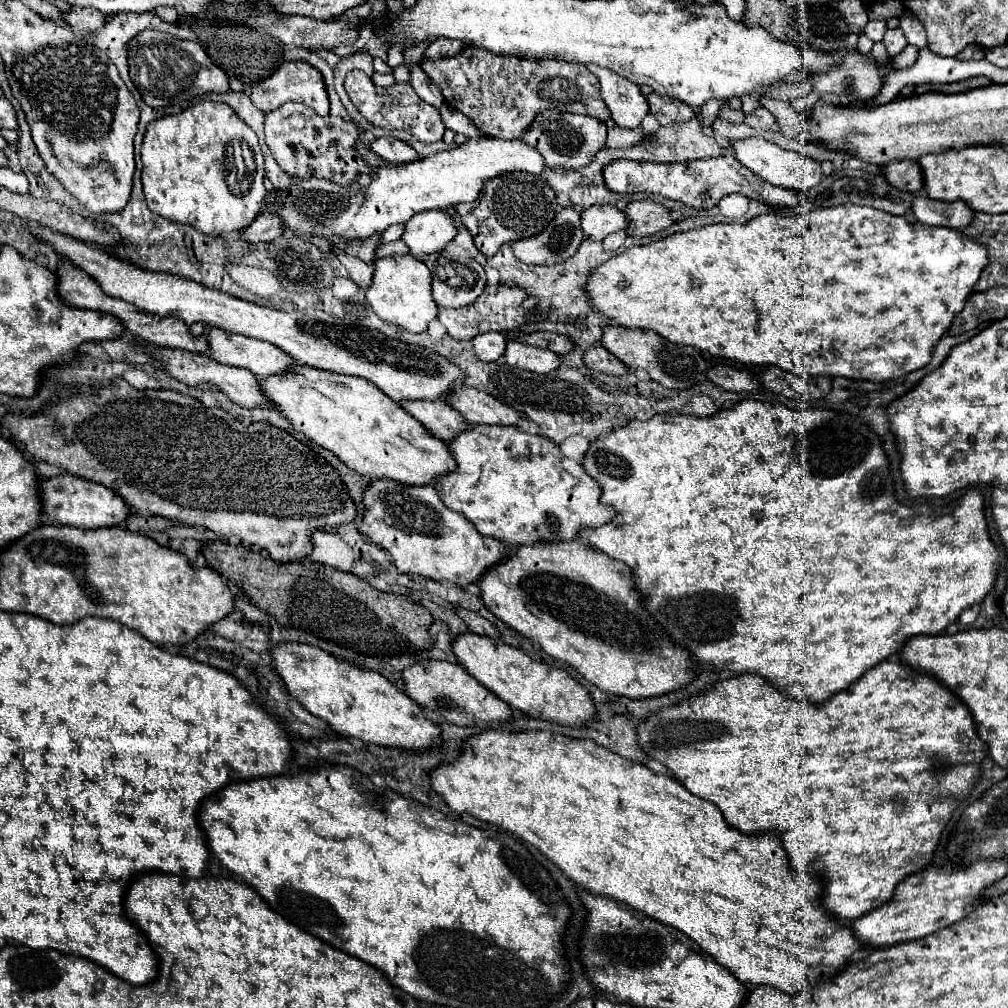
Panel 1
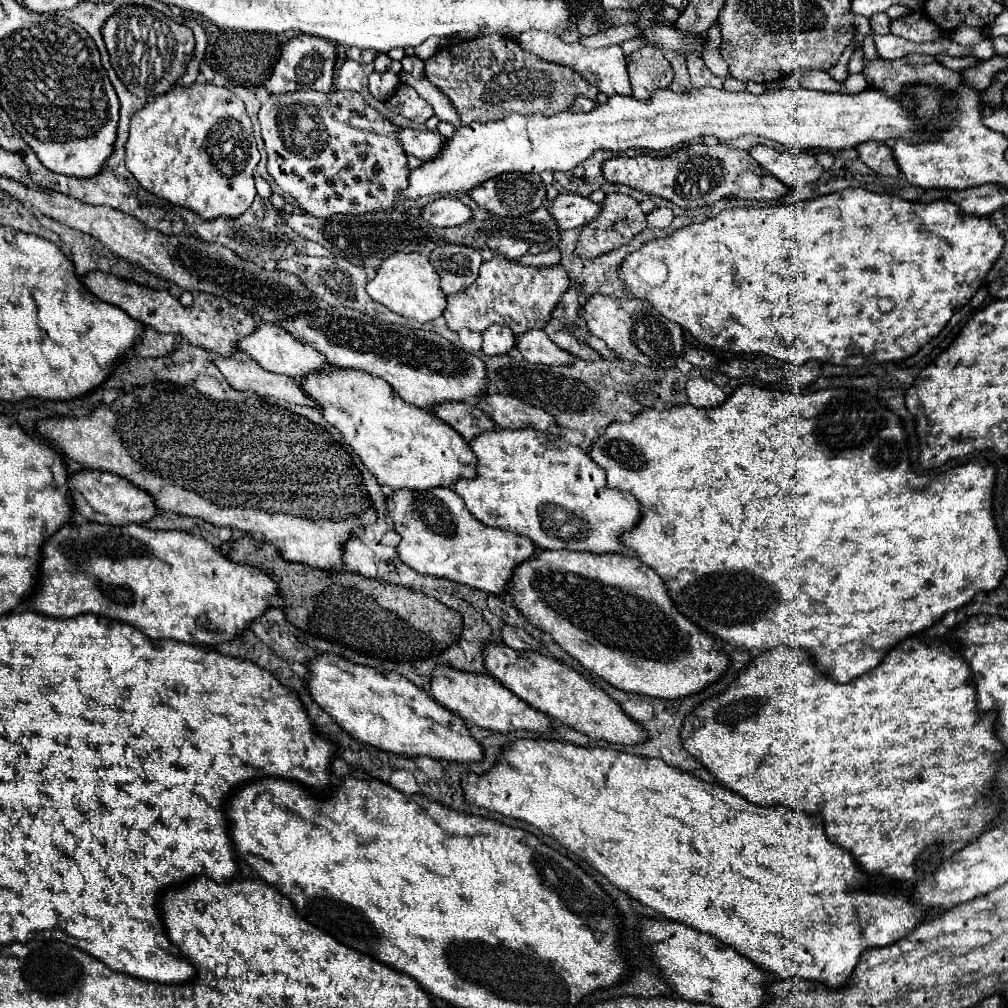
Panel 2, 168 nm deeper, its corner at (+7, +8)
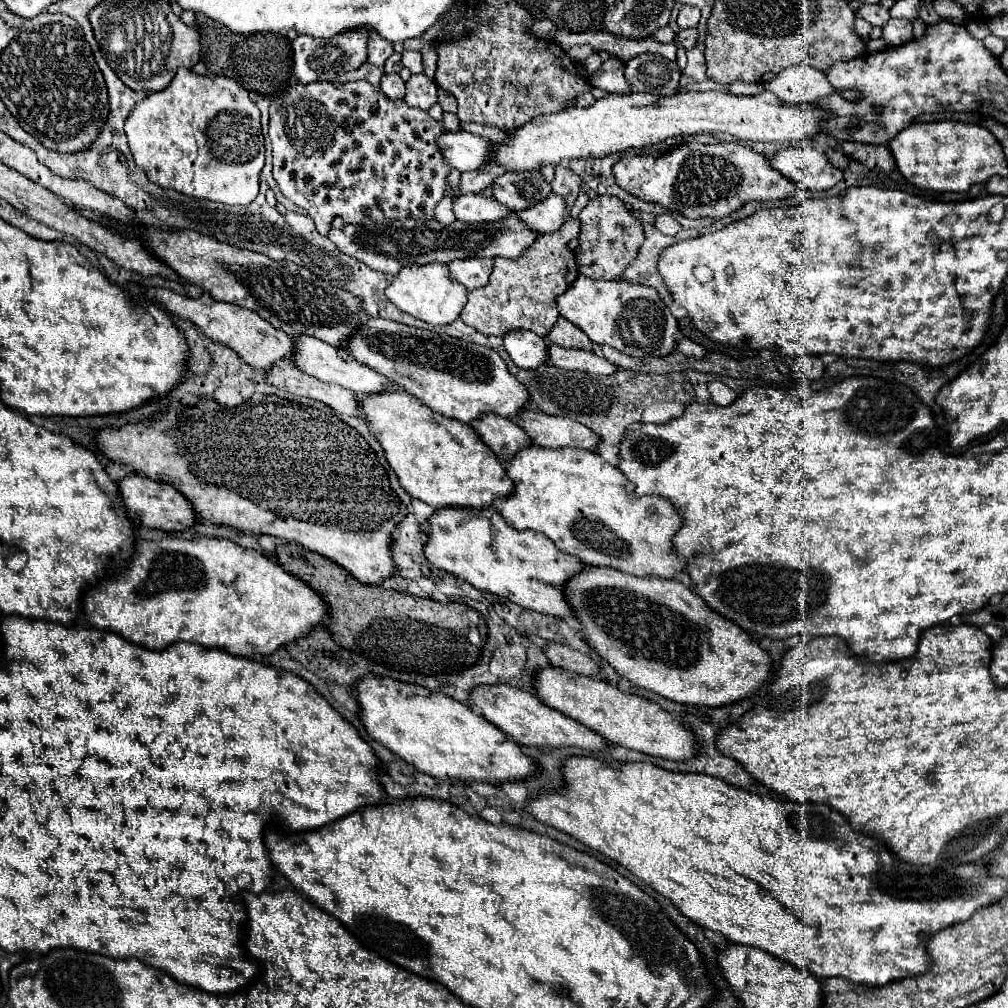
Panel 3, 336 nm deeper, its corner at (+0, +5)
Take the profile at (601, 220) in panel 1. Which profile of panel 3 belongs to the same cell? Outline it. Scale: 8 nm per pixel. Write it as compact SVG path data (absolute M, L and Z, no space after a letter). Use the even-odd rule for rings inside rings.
M553 192L531 210L519 212L519 216L523 216L523 222L527 222L527 226L531 226L533 230L539 230L541 234L557 232L563 226L567 214L569 214L569 208L565 198Z

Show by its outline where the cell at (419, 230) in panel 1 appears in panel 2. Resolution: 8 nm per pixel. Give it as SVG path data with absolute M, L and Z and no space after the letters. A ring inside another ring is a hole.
M440 197L422 207L422 217L432 227L454 227L470 221L472 209L456 197Z

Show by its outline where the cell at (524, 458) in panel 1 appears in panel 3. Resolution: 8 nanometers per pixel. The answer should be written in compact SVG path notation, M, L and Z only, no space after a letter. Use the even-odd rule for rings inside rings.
M525 446L511 460L505 462L507 476L513 482L513 492L493 500L493 508L515 530L533 530L545 534L555 546L589 566L611 566L633 576L661 576L675 578L683 574L685 560L671 548L671 536L681 526L679 512L661 496L635 498L633 486L623 474L607 464L599 454L575 448L541 448Z

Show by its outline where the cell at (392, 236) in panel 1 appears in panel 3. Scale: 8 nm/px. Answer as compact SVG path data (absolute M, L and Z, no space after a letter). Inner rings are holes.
M445 196L436 206L435 218L443 226L447 226L456 221L453 213L453 199L449 196Z

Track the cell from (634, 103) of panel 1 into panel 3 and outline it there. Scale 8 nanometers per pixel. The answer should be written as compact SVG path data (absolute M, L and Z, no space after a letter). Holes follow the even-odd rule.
M611 56L605 60L591 76L589 76L591 86L601 88L605 92L617 92L617 94L627 94L631 92L631 84L625 78L625 62L621 58Z

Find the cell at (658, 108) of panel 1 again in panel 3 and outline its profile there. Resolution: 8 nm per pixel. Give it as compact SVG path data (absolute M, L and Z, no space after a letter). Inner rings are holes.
M645 52L631 58L625 64L625 78L635 92L651 94L677 94L681 68L677 62L663 58L661 54Z

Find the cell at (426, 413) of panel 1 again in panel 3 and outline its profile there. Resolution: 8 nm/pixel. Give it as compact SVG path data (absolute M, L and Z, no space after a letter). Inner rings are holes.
M483 414L481 418L473 420L471 426L501 462L511 458L519 448L531 444L527 434L523 434L523 430L515 426L513 420L501 418L497 414Z

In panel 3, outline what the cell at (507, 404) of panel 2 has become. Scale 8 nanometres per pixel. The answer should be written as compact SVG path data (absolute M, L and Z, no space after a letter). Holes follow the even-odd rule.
M521 410L515 418L517 426L525 430L533 444L547 446L547 448L585 448L593 450L599 442L599 436L587 426L561 416L547 416L535 410Z

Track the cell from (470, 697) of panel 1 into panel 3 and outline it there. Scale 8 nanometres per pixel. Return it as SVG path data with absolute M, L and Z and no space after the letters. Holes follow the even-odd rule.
M491 684L491 686L475 686L469 694L469 704L475 708L487 722L497 726L507 736L515 738L517 744L523 746L537 746L537 748L553 748L553 746L579 746L585 750L599 752L607 746L607 742L593 734L589 728L583 728L583 724L567 718L561 712L551 710L545 706L537 696L533 696L527 690L511 688L507 684Z

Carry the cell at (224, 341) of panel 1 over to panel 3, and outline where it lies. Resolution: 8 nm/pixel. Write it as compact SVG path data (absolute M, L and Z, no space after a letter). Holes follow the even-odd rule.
M299 336L299 338L293 338L293 348L295 352L291 354L291 360L295 364L295 368L303 370L305 374L321 380L321 382L327 382L327 384L339 384L347 390L353 390L359 398L365 398L369 394L375 394L375 392L383 392L383 390L395 390L395 386L391 382L387 382L387 378L383 378L381 374L375 374L375 370L355 362L355 358L351 358L349 354L345 354L343 348L335 348L335 346L329 346L317 338L311 338L311 336Z

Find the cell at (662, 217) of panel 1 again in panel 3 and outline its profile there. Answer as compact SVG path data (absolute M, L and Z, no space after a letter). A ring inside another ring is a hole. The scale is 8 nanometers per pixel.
M597 196L589 200L579 218L581 218L581 232L579 232L579 246L575 250L579 272L587 278L599 278L599 280L619 278L627 262L635 258L639 246L645 240L645 230L641 220L637 220L631 214L631 210L615 196Z

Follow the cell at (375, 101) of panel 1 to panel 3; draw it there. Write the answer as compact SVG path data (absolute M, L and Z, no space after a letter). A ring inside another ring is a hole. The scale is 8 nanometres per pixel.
M425 74L411 76L407 80L405 102L413 108L429 110L433 104L437 104L437 86L435 86L435 82L431 78L427 78Z

